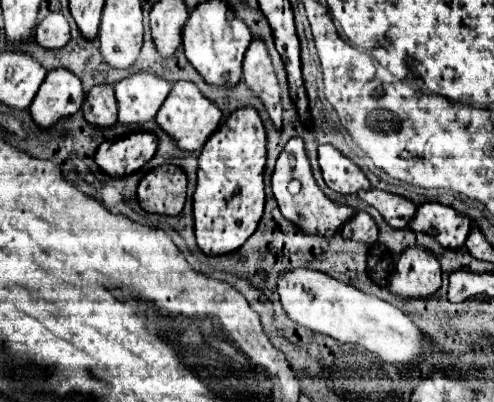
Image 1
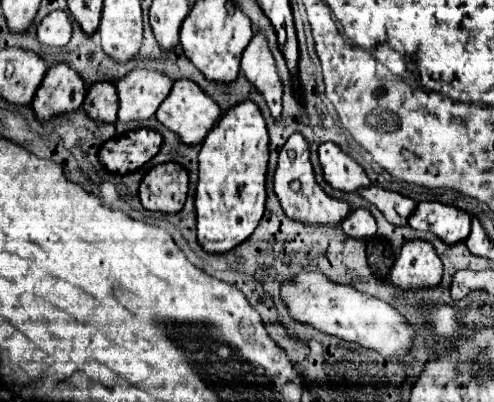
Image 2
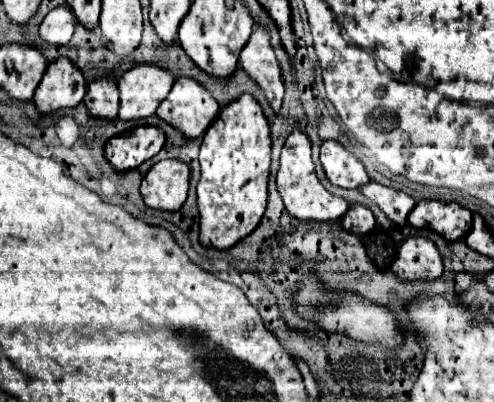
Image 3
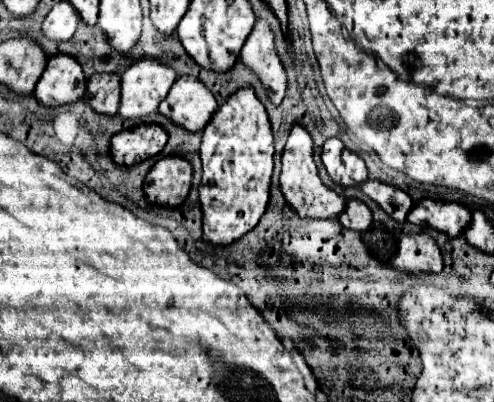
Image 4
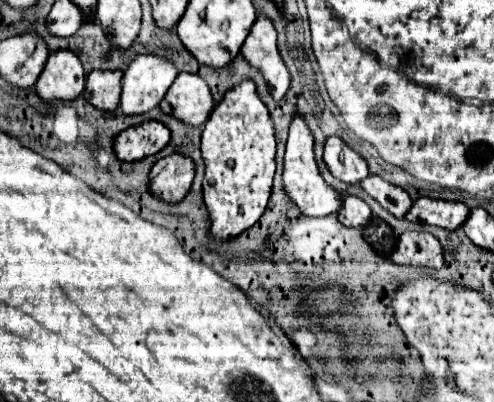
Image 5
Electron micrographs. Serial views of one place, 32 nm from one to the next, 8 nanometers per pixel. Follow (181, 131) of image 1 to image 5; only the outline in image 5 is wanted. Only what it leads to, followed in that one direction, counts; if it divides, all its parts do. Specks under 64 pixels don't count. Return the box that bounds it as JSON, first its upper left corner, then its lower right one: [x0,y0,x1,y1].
[162,72,214,126]

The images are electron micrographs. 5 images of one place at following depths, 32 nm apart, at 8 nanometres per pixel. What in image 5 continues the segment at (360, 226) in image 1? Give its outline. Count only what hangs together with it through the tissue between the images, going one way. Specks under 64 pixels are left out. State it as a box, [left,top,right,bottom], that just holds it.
[338,196,370,226]

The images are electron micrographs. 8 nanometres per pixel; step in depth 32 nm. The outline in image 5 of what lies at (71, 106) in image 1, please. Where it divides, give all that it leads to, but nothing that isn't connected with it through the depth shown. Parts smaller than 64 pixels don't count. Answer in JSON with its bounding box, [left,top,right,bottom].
[36,48,84,100]

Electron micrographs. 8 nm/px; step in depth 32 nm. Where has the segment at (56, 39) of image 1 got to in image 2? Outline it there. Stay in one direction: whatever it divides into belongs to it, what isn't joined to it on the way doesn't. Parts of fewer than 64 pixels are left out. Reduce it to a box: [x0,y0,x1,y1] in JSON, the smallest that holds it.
[38,10,72,46]

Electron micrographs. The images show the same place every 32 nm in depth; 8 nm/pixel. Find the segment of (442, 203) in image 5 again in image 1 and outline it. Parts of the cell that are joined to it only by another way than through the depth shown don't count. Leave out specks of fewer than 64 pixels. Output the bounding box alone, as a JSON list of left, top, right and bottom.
[410,202,470,248]

